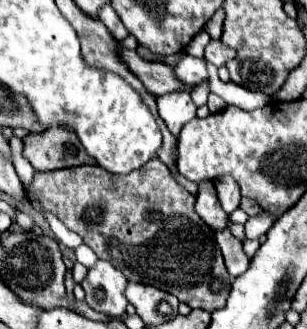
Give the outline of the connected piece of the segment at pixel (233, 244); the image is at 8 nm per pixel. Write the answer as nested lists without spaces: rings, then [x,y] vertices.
[[[229,224],[225,226],[225,230],[215,232],[217,236],[217,244],[223,252],[223,258],[227,270],[231,276],[239,276],[249,268],[249,258],[243,252],[243,242],[237,240],[231,232],[229,232]]]

